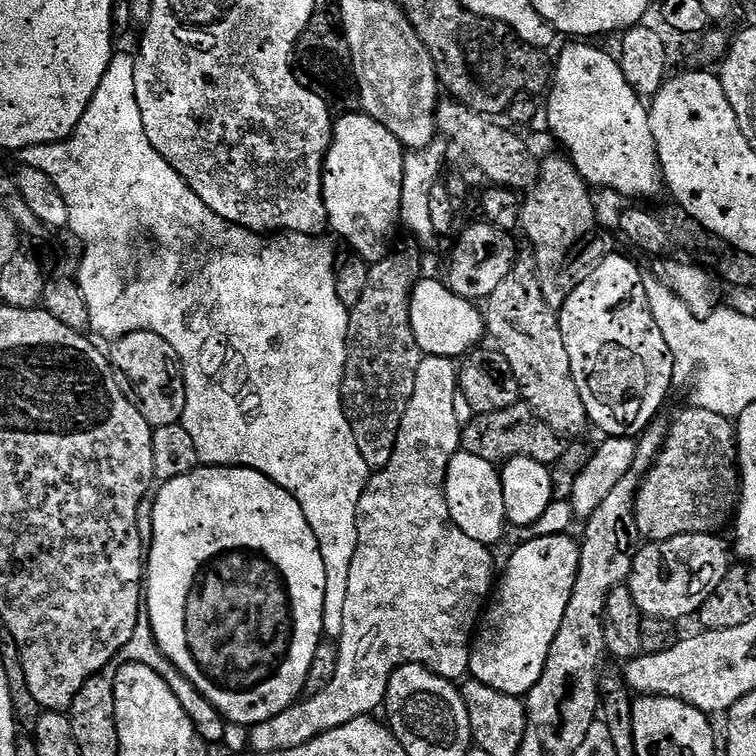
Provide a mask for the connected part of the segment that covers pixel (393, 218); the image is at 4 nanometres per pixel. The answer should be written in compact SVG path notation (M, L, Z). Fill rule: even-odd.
M359 111L350 112L341 115L332 126L332 145L328 147L328 157L324 160L324 201L326 202L326 214L328 215L328 228L336 231L346 243L352 247L351 251L357 256L363 256L369 262L375 262L384 259L389 255L390 247L388 243L392 240L392 235L396 232L396 224L401 223L400 207L402 206L402 178L404 177L404 153L406 149L404 145L398 142L398 138L394 138L394 134L390 134L390 130L386 130L386 126L382 126L382 122L378 122L374 118L365 116Z

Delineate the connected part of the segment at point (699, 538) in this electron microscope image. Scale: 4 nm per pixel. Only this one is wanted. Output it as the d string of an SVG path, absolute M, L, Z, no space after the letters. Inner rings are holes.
M691 532L678 538L648 542L637 552L632 563L632 573L629 574L626 587L634 598L638 610L644 616L666 618L667 620L683 621L683 616L695 617L700 607L706 602L710 594L718 589L726 574L734 565L734 556L730 551L730 544L719 540L719 535L706 532Z

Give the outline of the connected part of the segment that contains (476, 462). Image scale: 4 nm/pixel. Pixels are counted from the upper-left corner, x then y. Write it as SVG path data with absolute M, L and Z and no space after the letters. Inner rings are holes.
M466 451L455 452L446 474L444 497L450 510L450 518L474 542L495 546L506 529L506 502L502 498L502 482L497 465L486 462Z

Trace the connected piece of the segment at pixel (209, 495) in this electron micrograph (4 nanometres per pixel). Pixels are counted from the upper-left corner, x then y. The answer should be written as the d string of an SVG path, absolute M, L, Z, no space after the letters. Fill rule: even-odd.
M201 466L195 468L190 474L182 474L182 478L163 481L163 483L159 485L159 488L152 500L152 505L154 506L154 518L152 519L150 547L146 552L146 618L152 624L152 633L155 634L156 641L166 654L166 658L170 658L170 662L178 669L178 671L180 671L186 678L190 678L190 682L194 682L194 686L198 686L200 693L222 713L225 720L231 722L233 725L245 724L245 726L266 722L270 718L282 714L287 708L291 708L293 704L301 699L301 692L304 683L306 682L306 676L310 671L310 662L314 662L314 650L318 650L318 646L322 643L322 637L324 636L326 566L322 562L322 550L318 550L318 538L314 538L314 530L310 530L310 522L306 522L306 514L302 514L302 506L298 506L298 502L295 498L286 490L282 490L282 486L278 486L274 483L269 476L262 474L258 470L254 470L253 468Z

